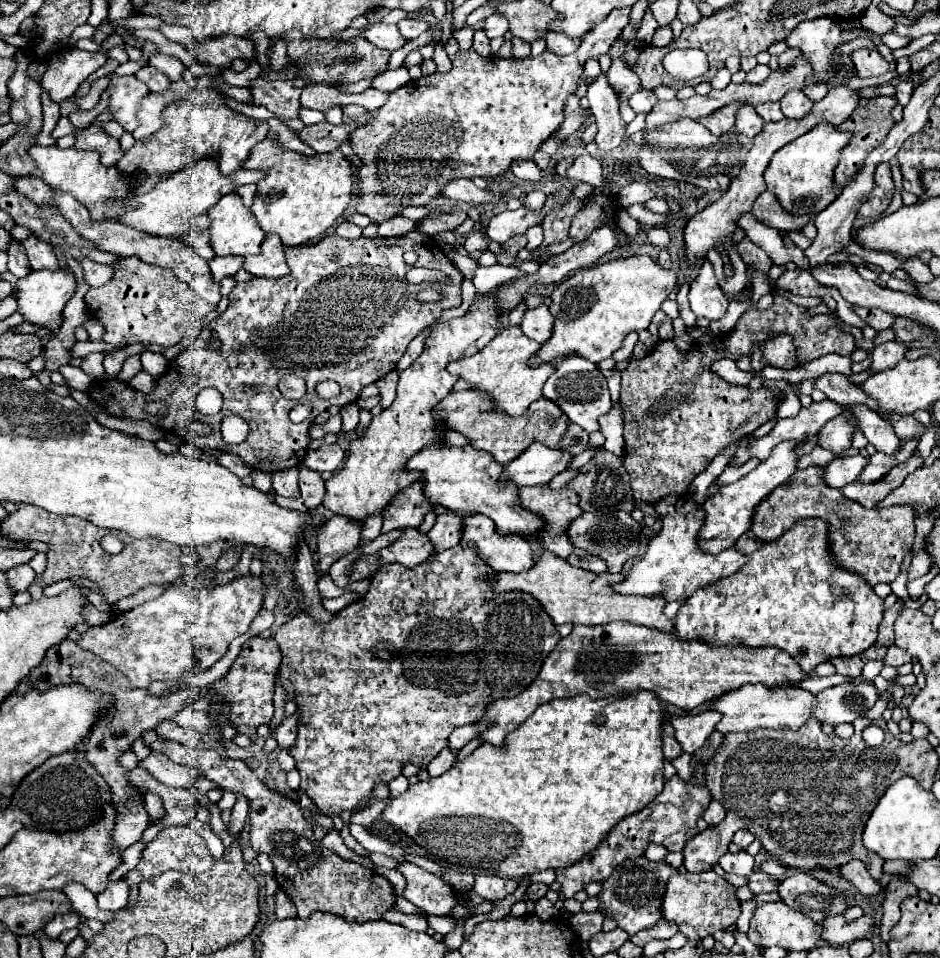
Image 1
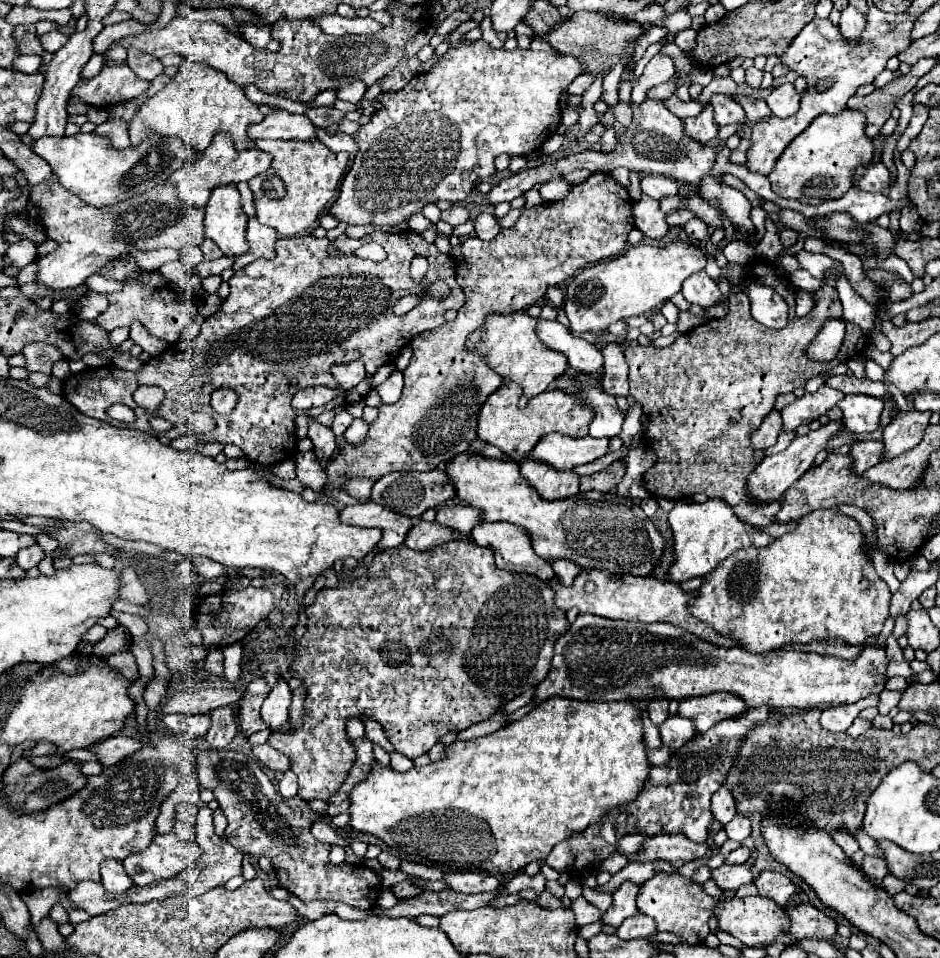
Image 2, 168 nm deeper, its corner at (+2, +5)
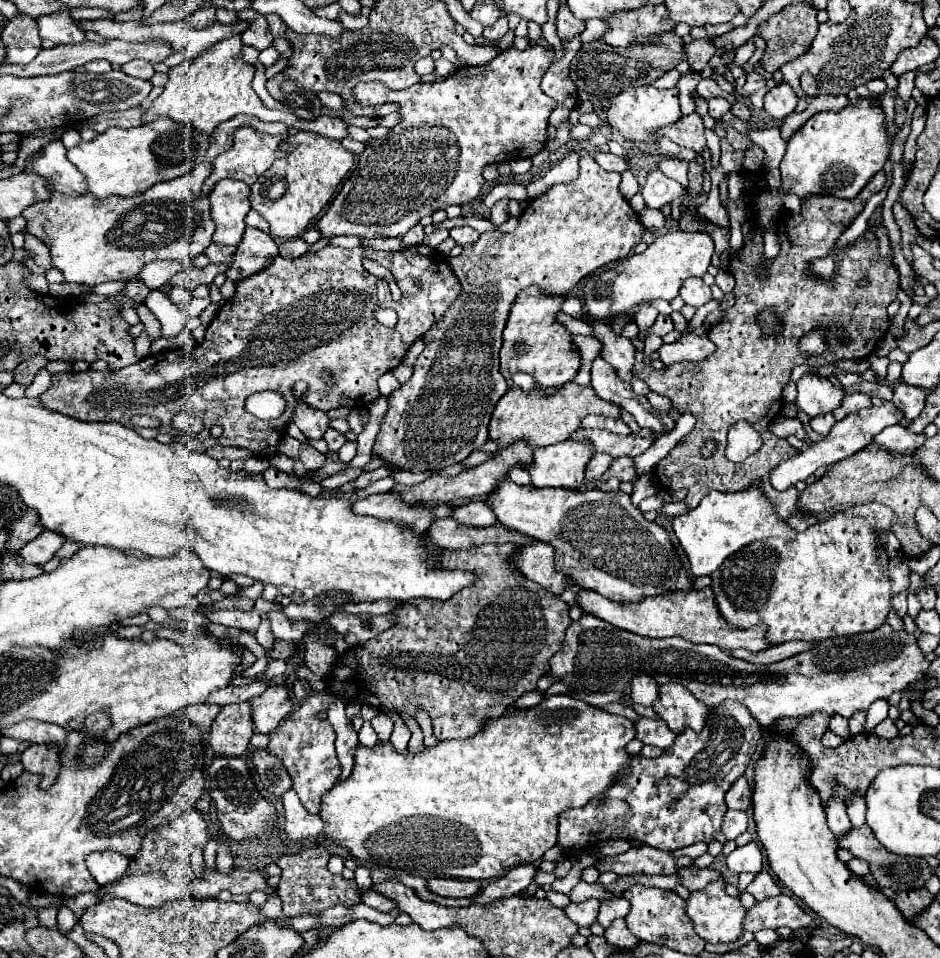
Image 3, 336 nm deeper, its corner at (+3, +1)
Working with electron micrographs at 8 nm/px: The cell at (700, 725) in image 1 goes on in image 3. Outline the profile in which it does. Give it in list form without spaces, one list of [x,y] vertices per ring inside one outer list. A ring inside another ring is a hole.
[[[639,719],[635,721],[635,739],[643,741],[645,745],[667,749],[673,745],[675,733],[671,733],[665,721],[661,719]]]

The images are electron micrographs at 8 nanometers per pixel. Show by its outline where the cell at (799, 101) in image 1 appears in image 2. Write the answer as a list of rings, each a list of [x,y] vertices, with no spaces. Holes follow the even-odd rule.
[[[784,83],[770,93],[766,103],[776,117],[790,117],[800,109],[800,93],[792,83]]]

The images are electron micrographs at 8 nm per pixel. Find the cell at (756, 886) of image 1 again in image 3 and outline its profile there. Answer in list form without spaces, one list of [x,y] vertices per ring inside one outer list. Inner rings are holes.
[[[683,867],[683,869],[677,869],[677,877],[679,877],[681,885],[687,887],[689,891],[703,889],[703,887],[707,887],[707,883],[711,883],[715,879],[723,879],[723,875],[719,871],[699,869],[699,867]]]

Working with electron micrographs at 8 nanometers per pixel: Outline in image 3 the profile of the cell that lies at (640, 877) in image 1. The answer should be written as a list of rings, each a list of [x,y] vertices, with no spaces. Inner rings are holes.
[[[611,897],[611,899],[605,899],[601,901],[601,909],[599,909],[599,925],[603,927],[609,927],[613,919],[617,917],[625,917],[629,913],[629,901],[623,899],[623,897]]]

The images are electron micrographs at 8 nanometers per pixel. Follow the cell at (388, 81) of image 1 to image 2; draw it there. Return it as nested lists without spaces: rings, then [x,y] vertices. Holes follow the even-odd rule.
[[[356,81],[356,83],[348,83],[348,85],[342,85],[338,89],[338,99],[342,101],[350,101],[350,103],[358,104],[358,101],[364,97],[366,93],[366,83],[362,81]]]

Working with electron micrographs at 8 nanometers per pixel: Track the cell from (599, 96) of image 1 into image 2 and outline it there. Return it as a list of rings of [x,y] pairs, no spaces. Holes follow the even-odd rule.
[[[606,127],[606,131],[600,137],[600,145],[602,145],[602,151],[612,151],[616,147],[616,131],[614,131],[614,127]]]

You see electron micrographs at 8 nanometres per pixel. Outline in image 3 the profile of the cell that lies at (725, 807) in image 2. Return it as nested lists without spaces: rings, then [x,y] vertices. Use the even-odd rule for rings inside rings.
[[[741,775],[731,785],[731,789],[725,795],[725,801],[727,801],[729,809],[739,809],[739,811],[747,811],[749,809],[749,805],[751,805],[751,789],[749,789],[749,783],[747,783],[745,775]]]

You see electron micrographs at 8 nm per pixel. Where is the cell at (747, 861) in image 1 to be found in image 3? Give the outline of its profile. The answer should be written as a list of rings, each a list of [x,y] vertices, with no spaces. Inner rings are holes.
[[[747,843],[743,847],[737,847],[733,853],[727,855],[727,869],[731,873],[759,873],[763,865],[763,855],[757,843]]]

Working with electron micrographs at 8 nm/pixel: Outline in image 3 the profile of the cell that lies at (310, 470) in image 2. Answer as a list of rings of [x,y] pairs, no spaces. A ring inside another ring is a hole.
[[[309,443],[301,445],[301,461],[303,461],[303,465],[305,465],[307,471],[315,471],[315,469],[323,467],[325,459],[327,457],[323,453],[319,453],[315,447],[311,447]]]

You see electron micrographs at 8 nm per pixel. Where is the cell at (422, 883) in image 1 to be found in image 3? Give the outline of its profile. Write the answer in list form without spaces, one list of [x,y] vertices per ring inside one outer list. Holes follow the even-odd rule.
[[[371,889],[361,895],[361,901],[363,901],[365,905],[377,909],[377,911],[383,911],[383,913],[391,913],[391,911],[397,907],[393,901],[389,901],[389,897],[383,897],[383,895],[379,895],[379,893],[371,891]]]

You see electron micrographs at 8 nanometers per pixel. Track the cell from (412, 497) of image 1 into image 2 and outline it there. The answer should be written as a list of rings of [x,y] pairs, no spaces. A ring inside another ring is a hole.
[[[440,469],[418,473],[418,471],[402,471],[402,473],[390,473],[374,483],[372,489],[372,501],[382,505],[384,509],[390,509],[394,513],[402,513],[410,519],[418,519],[426,509],[442,505],[446,499],[454,497],[454,487],[446,483],[446,475]]]

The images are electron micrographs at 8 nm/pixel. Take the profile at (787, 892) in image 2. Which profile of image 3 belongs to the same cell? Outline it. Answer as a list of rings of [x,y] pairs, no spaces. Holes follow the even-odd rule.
[[[761,871],[755,875],[755,879],[751,881],[751,885],[747,887],[747,893],[751,893],[757,901],[763,901],[767,897],[773,897],[773,895],[779,895],[781,889],[779,885],[775,883],[773,877],[769,877],[767,871]]]

